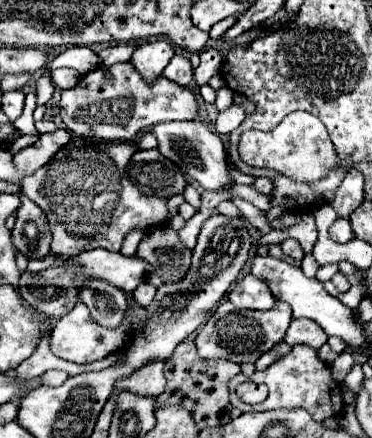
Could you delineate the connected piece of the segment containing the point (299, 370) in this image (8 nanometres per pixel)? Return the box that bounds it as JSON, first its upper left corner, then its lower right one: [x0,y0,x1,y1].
[245,344,343,422]

